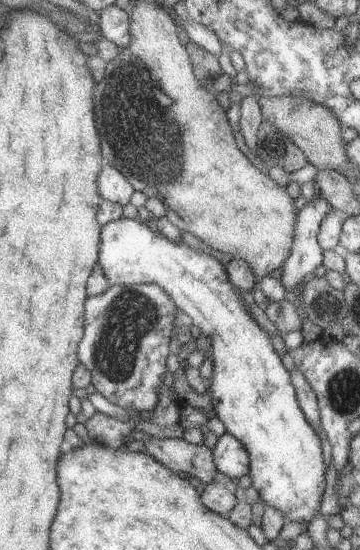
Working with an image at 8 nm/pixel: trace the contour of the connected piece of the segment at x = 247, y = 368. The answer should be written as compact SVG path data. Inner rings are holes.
M119 218L110 221L109 224L101 224L100 232L100 253L97 255L97 265L102 267L102 273L104 273L105 279L108 281L108 286L112 285L133 285L133 284L152 284L158 285L172 301L172 305L178 311L181 311L184 321L189 326L195 326L200 329L200 334L208 335L210 337L210 357L212 357L212 376L210 378L208 389L210 389L210 395L212 397L213 411L216 413L217 419L224 425L225 432L232 435L235 439L238 439L250 459L248 477L252 480L251 487L254 487L258 491L258 497L262 499L262 505L270 505L272 509L276 509L278 513L282 513L285 521L296 521L296 523L304 523L308 525L314 515L319 513L320 501L326 487L326 479L324 479L324 459L322 459L321 445L317 433L314 433L314 429L310 427L310 423L306 421L306 417L302 414L300 407L296 400L296 393L294 387L292 387L292 381L290 381L290 373L286 371L276 351L273 349L270 336L262 331L256 324L254 319L250 316L246 309L245 302L240 298L240 291L228 281L226 277L226 271L224 271L224 265L220 264L214 257L210 256L208 250L198 251L190 248L184 243L174 243L170 239L166 239L164 235L156 233L148 229L146 225L142 224L138 218Z

